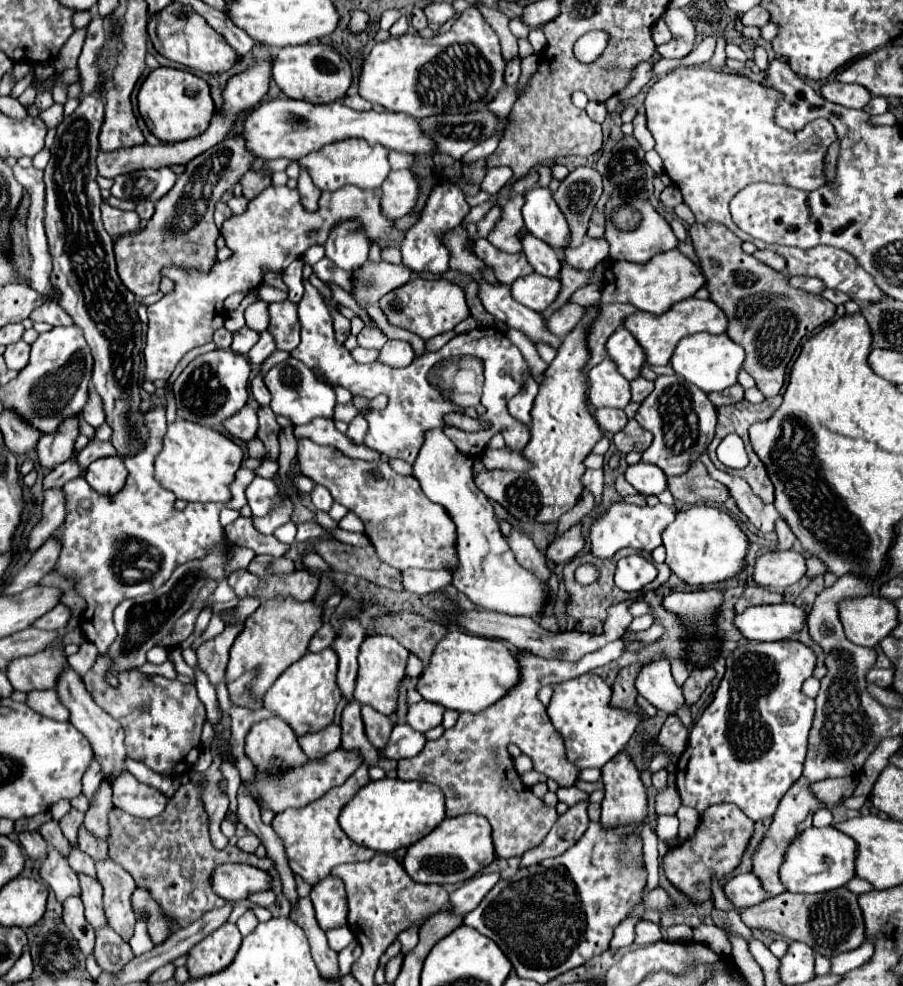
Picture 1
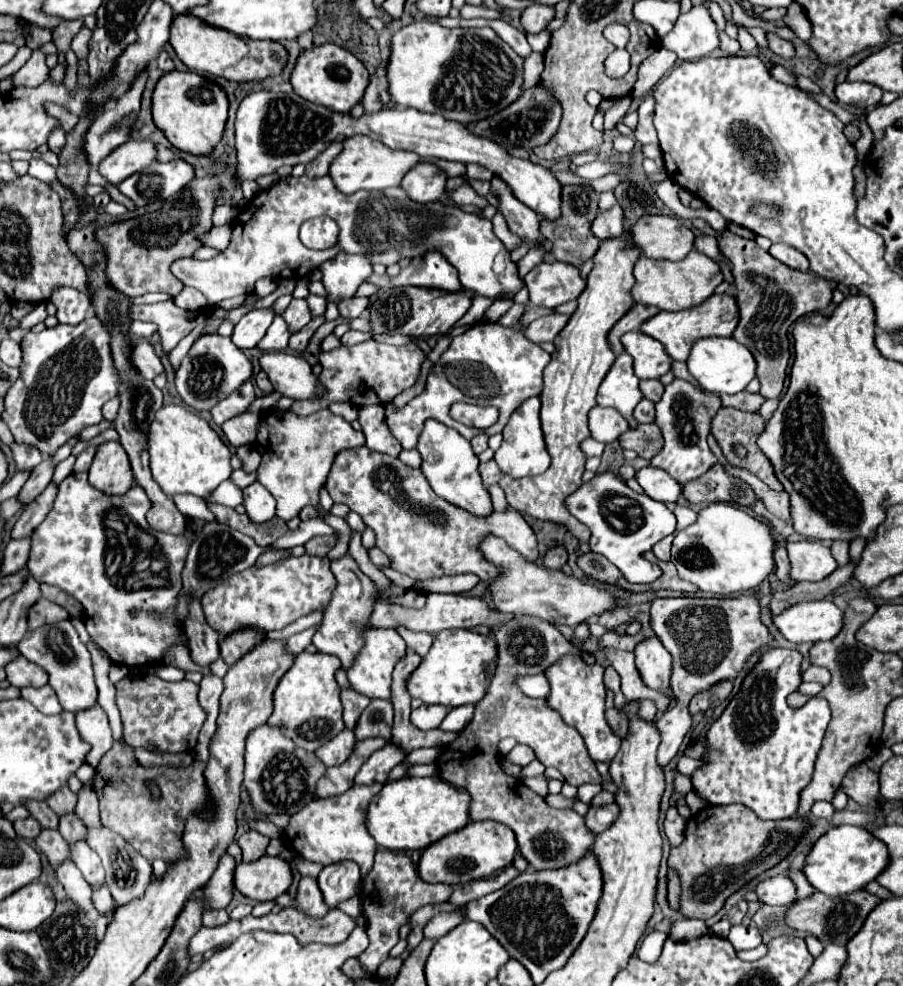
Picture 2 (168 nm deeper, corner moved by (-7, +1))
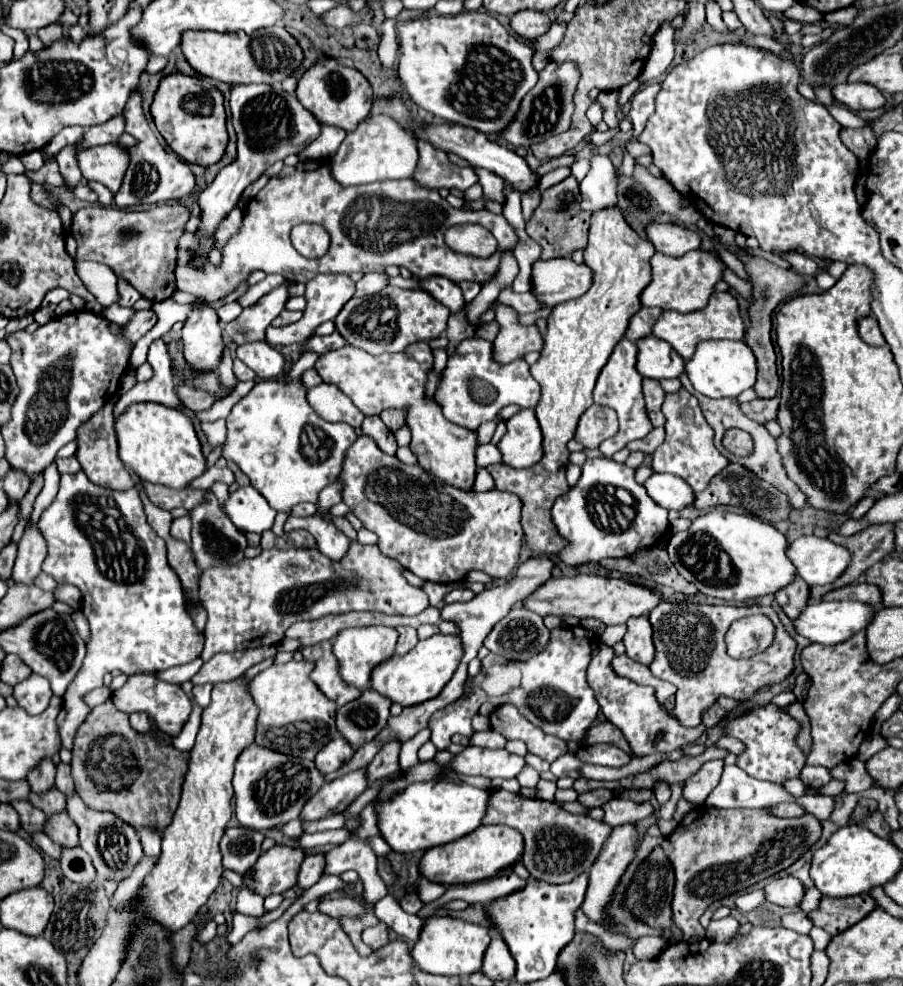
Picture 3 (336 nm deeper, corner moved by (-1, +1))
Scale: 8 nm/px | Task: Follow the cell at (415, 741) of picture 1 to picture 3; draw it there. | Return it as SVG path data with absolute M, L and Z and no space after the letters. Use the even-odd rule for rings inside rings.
M364 768L348 772L342 778L324 784L324 788L320 788L320 792L316 792L316 796L306 802L300 816L302 820L318 820L324 816L338 814L348 804L352 804L366 790L366 786L368 776L364 776Z

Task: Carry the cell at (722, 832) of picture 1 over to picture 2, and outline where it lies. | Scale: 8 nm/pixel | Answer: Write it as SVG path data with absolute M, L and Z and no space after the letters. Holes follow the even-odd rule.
M744 804L706 806L688 820L684 840L670 850L668 866L680 874L682 896L680 912L686 918L708 920L712 918L726 898L744 888L752 878L780 864L798 844L798 840L812 826L808 818L796 816L778 822L764 822Z

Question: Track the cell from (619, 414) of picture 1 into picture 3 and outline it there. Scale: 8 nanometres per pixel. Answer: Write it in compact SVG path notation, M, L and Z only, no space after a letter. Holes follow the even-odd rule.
M592 404L578 422L576 428L576 440L584 444L584 448L598 448L602 440L614 436L618 432L618 420L616 412L608 406L598 406Z

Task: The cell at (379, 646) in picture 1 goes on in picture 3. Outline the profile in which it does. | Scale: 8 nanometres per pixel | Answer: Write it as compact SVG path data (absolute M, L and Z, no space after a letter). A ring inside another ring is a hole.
M366 626L366 628L348 628L342 630L334 640L334 656L340 664L340 676L348 686L370 690L370 678L376 664L394 656L394 648L398 642L398 630L388 626Z

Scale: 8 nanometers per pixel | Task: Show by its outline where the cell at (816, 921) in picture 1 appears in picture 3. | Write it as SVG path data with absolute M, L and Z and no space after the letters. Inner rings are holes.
M870 894L850 896L850 898L828 898L822 896L816 910L808 914L814 926L824 928L830 936L836 936L856 922L860 922L866 914L876 908L876 902Z

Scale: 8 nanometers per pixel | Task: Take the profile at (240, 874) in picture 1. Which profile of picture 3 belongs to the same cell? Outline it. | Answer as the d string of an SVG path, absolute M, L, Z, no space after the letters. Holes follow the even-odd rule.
M276 844L260 854L252 870L242 874L244 886L264 898L270 894L282 894L296 884L304 856L306 854L298 848Z

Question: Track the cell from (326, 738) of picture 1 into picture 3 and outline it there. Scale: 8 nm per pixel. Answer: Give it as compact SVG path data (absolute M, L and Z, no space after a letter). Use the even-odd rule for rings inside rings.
M334 736L314 758L316 762L316 768L322 772L322 774L328 774L328 772L334 772L338 770L344 762L348 762L352 758L354 750L352 746L342 738L342 736Z

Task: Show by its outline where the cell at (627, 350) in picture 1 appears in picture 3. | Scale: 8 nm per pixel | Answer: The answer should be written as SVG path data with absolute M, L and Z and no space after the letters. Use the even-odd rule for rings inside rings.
M646 336L636 342L638 358L636 370L646 378L678 378L684 372L684 360L674 352L670 344L656 336Z

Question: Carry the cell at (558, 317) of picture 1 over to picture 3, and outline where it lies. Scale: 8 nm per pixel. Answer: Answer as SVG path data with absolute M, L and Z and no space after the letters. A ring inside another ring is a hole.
M496 302L496 320L500 324L500 334L494 340L494 358L502 364L508 364L528 352L542 350L544 338L536 324L524 326L518 322L514 308Z

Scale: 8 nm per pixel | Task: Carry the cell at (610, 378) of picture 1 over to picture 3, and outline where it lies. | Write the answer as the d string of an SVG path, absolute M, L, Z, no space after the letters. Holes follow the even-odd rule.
M620 340L612 352L612 356L608 358L606 366L600 372L600 378L596 382L594 388L594 402L596 404L604 404L610 406L612 410L616 410L618 420L620 420L620 432L616 436L612 436L610 440L604 440L598 450L606 456L612 458L614 452L622 450L630 440L642 438L652 430L652 424L646 416L646 408L644 408L644 396L642 396L642 376L636 372L636 346L630 340Z

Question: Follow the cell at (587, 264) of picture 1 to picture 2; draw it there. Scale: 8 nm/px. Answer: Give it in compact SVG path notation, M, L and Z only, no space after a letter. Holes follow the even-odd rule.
M614 204L610 210L598 210L592 232L600 240L606 240L608 236L620 236L624 232L624 212L620 204Z

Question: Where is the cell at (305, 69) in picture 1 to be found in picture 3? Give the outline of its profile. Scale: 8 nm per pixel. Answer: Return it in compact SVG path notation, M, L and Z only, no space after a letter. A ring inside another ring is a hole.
M322 58L300 76L296 84L296 98L306 110L310 110L318 118L320 124L338 126L350 132L358 126L360 120L370 114L372 88L356 68L348 68L334 58Z

